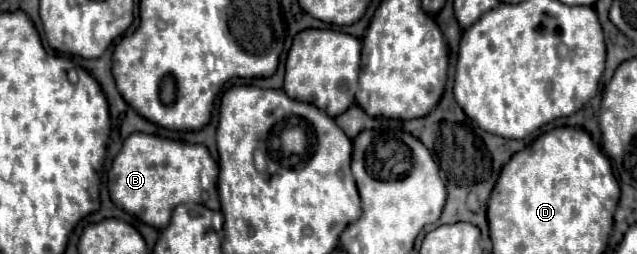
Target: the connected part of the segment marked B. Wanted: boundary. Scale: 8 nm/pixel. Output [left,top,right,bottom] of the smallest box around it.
[108,133,220,229]

